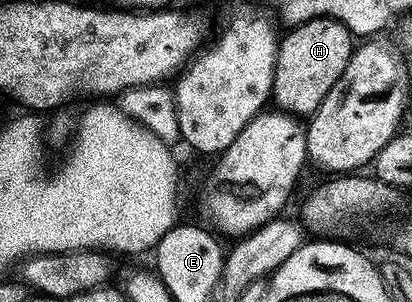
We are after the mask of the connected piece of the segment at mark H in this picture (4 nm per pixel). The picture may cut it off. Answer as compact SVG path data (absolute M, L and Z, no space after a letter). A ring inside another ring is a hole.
M327 16L293 25L281 37L274 71L272 100L281 111L297 118L309 118L324 102L328 90L336 86L344 66L348 66L356 44L350 32L340 22Z

